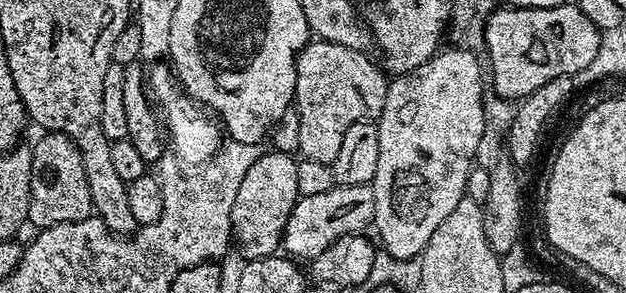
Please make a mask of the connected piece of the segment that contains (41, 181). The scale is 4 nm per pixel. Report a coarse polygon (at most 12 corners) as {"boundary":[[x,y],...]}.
{"boundary":[[66,134],[32,146],[28,219],[40,230],[94,214]]}

